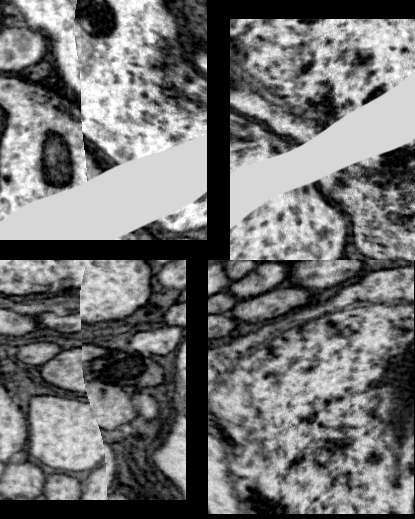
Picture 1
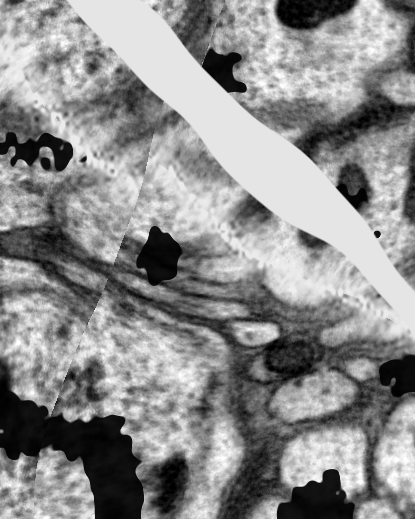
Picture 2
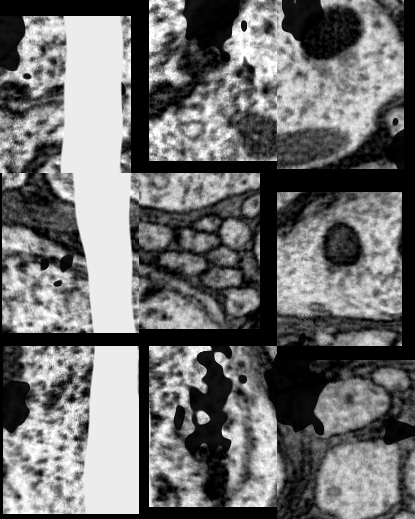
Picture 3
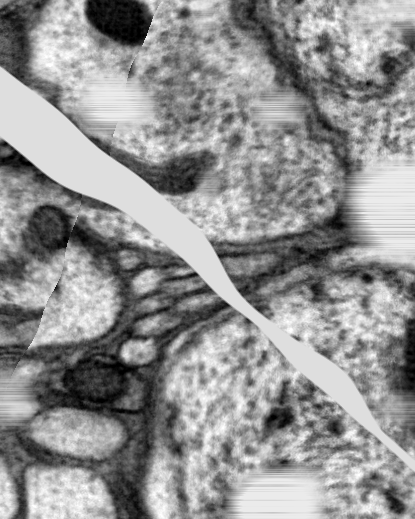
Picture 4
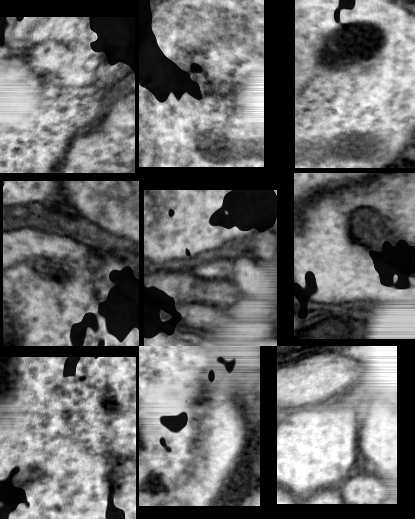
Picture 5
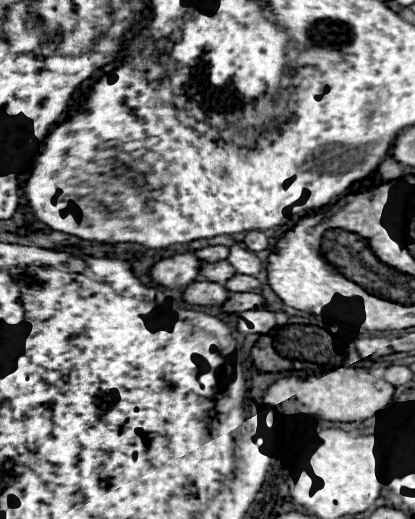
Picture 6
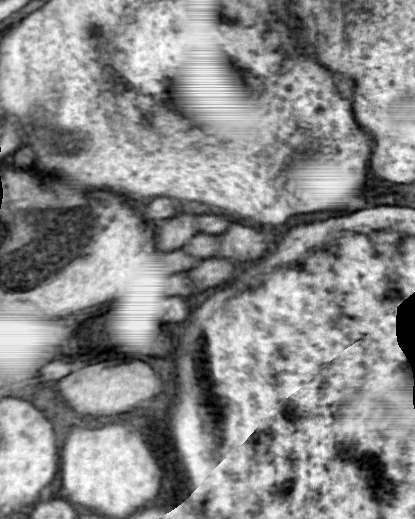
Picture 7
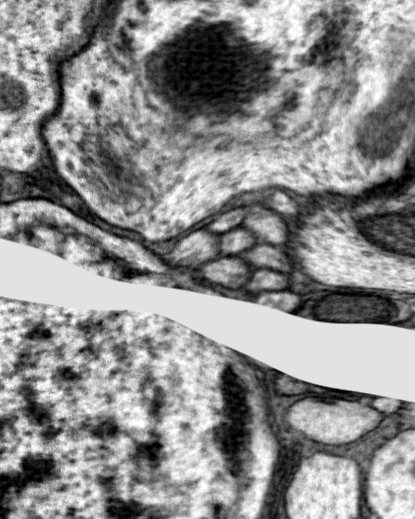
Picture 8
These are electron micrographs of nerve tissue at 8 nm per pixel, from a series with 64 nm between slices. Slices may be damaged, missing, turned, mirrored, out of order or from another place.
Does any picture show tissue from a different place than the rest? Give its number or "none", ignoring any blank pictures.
none

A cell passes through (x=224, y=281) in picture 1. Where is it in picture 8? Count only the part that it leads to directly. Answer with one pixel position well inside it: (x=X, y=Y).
(x=272, y=228)

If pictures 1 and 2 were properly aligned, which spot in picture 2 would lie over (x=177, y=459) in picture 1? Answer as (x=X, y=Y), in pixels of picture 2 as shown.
(x=220, y=451)

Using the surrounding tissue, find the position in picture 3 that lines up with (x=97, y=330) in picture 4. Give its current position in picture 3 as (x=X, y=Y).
(x=286, y=309)

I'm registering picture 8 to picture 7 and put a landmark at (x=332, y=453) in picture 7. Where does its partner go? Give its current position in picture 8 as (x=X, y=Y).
(x=53, y=473)

